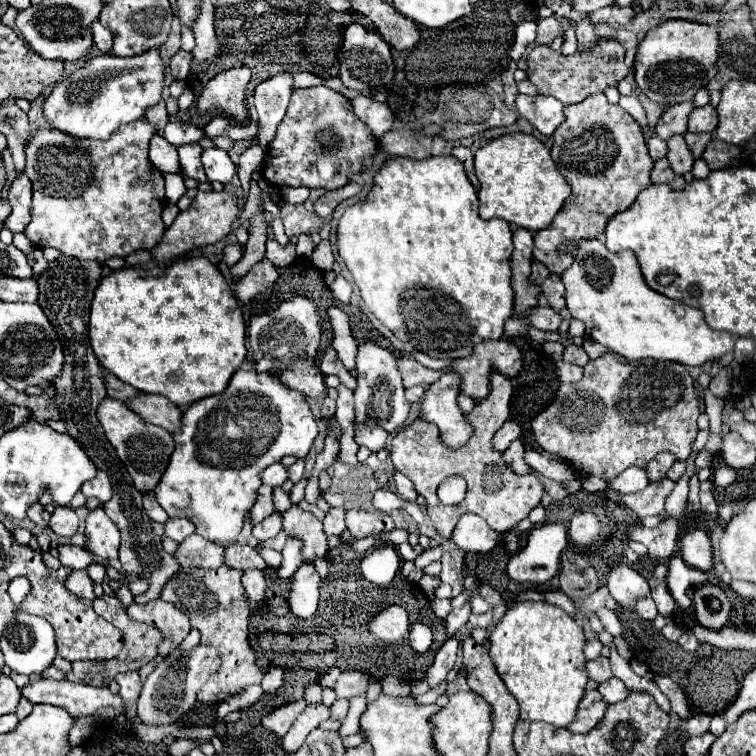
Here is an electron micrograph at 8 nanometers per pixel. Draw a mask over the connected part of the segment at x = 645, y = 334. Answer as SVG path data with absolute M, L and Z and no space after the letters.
M591 238L581 240L575 260L571 268L567 268L561 276L565 284L565 300L567 308L573 318L579 318L585 322L585 336L603 344L615 354L621 354L627 360L641 360L641 358L655 358L655 360L669 360L679 362L685 366L703 366L705 362L713 362L715 358L721 358L723 354L733 350L733 336L727 336L727 332L715 332L707 328L707 322L703 320L703 312L683 306L679 310L677 302L671 298L657 294L643 282L643 274L639 270L637 258L631 250L623 252L609 252L603 242Z

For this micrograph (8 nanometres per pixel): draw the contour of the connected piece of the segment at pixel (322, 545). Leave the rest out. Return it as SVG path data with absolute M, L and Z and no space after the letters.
M291 506L287 512L283 512L283 532L301 540L301 556L305 564L315 564L317 558L327 558L327 535L321 530L321 520L313 512Z

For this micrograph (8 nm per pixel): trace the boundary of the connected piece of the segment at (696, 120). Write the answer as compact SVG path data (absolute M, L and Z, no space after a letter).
M711 104L703 108L695 108L695 112L689 116L689 132L713 132L717 124L719 124L719 116Z

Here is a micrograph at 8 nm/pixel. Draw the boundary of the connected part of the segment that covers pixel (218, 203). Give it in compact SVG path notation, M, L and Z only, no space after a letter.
M199 192L191 206L187 210L181 210L179 216L175 218L175 222L165 230L163 240L151 250L151 258L157 262L169 262L173 258L177 258L179 254L185 254L193 248L199 246L207 246L207 244L215 244L221 238L225 238L229 234L229 230L233 228L231 224L239 218L241 206L239 206L239 198L233 192Z

